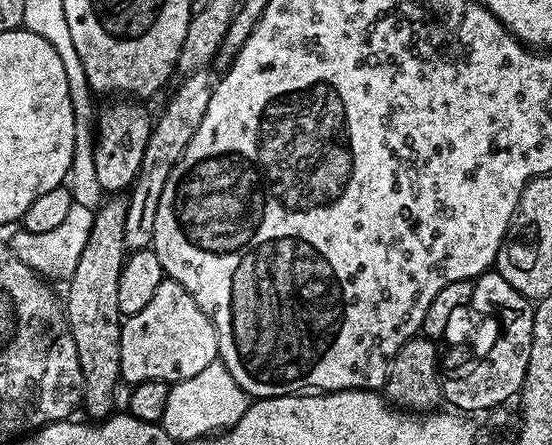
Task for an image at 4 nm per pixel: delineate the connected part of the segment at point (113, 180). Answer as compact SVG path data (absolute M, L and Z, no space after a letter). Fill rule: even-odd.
M122 102L126 103L110 103L96 115L96 177L100 177L100 185L106 193L122 193L133 187L134 178L140 169L140 161L144 161L144 149L148 145L152 126L152 115L138 104L141 102Z

